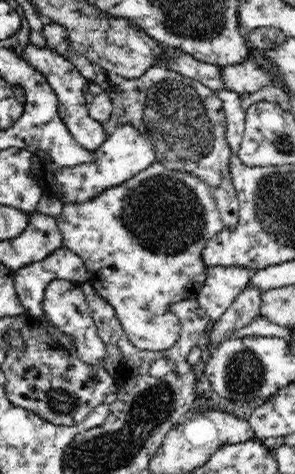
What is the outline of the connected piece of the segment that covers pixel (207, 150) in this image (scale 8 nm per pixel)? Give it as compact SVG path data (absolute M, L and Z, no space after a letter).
M44 22L40 31L50 49L72 62L88 81L104 88L113 102L112 118L116 120L117 126L133 125L133 128L149 137L149 141L153 141L156 162L168 170L193 174L210 186L225 228L235 232L235 226L239 224L240 207L229 171L232 153L225 136L228 123L225 120L223 102L216 91L161 64L152 66L139 78L120 77L98 68L89 59L73 52L69 44L66 44L65 27Z

